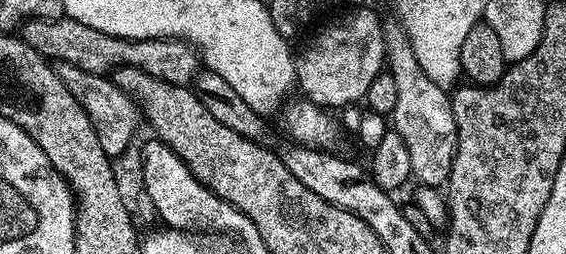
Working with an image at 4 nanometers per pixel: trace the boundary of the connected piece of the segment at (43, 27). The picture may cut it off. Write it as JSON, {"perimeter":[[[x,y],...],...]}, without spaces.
{"perimeter":[[[66,16],[55,19],[30,17],[20,22],[19,36],[50,62],[71,63],[88,73],[105,75],[120,65],[130,65],[139,67],[139,71],[155,79],[163,79],[172,85],[186,87],[194,84],[199,73],[198,50],[179,37],[156,37],[132,41],[115,35],[107,35],[103,31],[95,31],[95,27],[87,27],[87,23],[79,23]]]}

